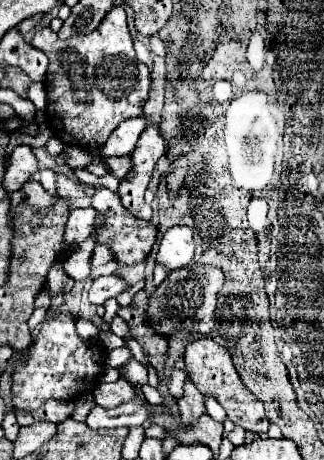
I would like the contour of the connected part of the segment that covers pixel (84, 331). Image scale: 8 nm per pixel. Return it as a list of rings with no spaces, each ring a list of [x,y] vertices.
[[[80,319],[78,323],[76,323],[76,327],[78,327],[78,335],[80,335],[80,339],[84,341],[84,343],[90,343],[90,341],[96,341],[98,339],[98,329],[90,323],[90,321],[84,321],[84,319]]]

